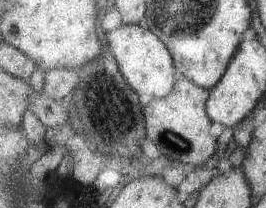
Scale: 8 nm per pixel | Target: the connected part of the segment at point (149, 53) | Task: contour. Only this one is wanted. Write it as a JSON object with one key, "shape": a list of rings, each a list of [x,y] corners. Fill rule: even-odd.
{"shape":[[[123,25],[119,30],[106,33],[106,37],[121,66],[122,74],[138,95],[151,94],[153,97],[163,98],[173,92],[180,75],[173,63],[173,54],[156,33],[138,25]]]}

